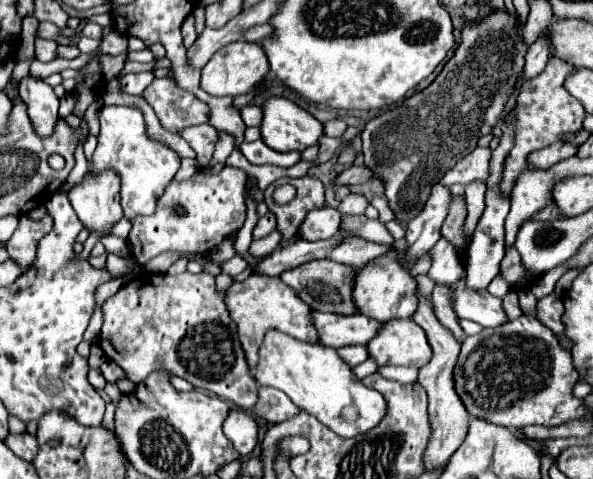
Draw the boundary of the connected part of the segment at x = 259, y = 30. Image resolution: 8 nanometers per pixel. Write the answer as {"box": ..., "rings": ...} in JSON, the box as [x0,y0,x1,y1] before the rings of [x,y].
{"box":[244,23,273,42],"rings":[[[270,23],[262,25],[256,25],[249,28],[244,35],[245,41],[260,42],[265,37],[269,36],[273,32],[273,27]]]}

